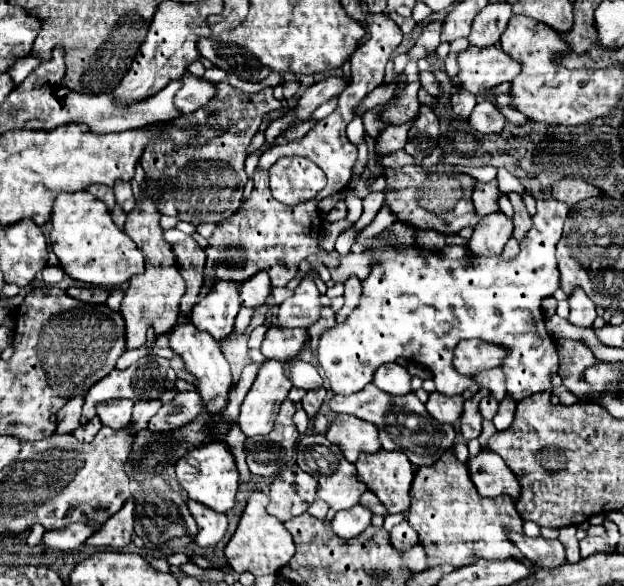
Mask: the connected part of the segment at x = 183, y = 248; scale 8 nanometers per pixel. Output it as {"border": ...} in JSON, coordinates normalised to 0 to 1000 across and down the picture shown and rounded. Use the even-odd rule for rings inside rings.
{"border":[[[287,391],[264,394],[264,411],[277,422],[284,452],[290,459],[296,483],[300,483],[300,497],[290,507],[290,531],[300,538],[300,534],[306,534],[306,527],[316,517],[322,493],[325,493],[329,428],[319,422],[319,415],[309,404],[290,398]]]}

